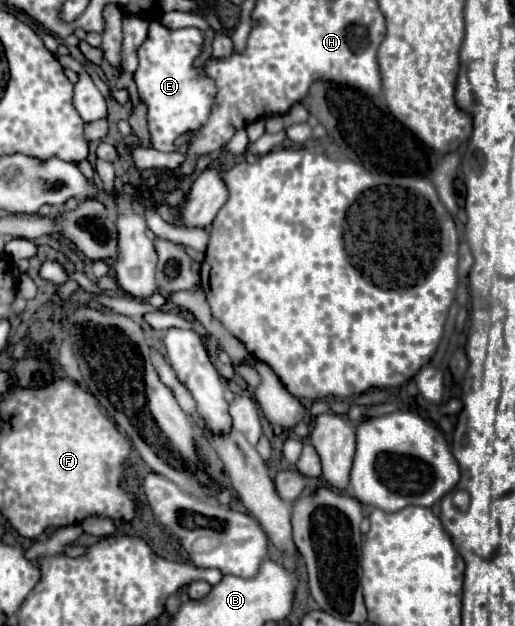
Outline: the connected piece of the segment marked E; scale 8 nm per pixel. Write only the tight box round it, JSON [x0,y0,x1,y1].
[135,21,217,151]

